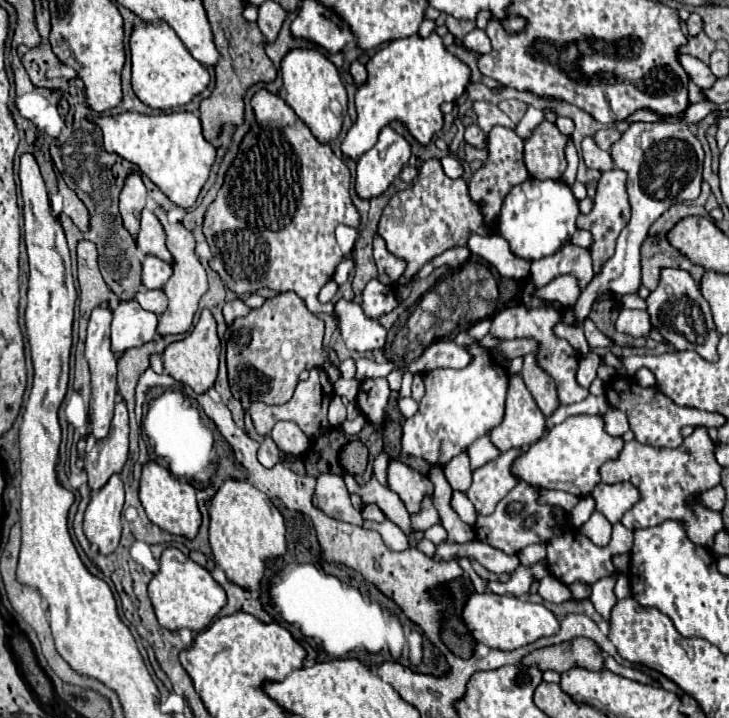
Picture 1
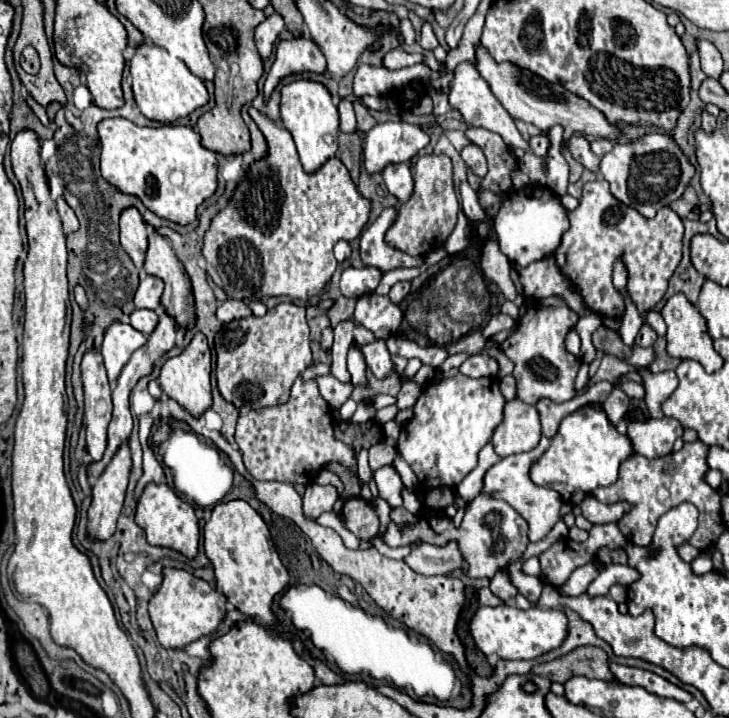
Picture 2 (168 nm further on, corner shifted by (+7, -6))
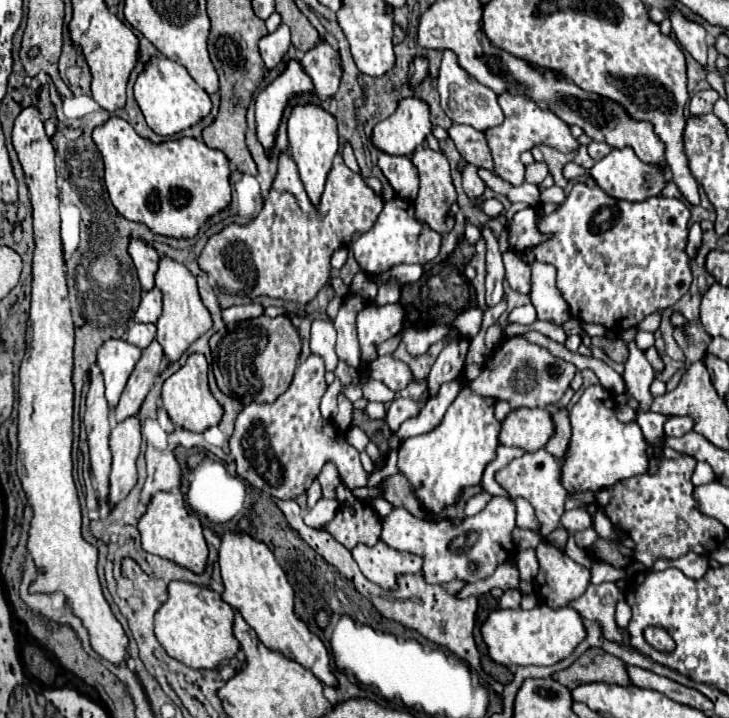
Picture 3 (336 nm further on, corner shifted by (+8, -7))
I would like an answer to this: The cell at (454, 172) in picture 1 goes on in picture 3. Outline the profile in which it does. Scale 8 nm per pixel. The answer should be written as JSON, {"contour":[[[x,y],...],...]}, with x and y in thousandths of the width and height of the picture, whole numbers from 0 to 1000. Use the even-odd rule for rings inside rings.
{"contour":[[[671,318],[663,320],[663,329],[668,334],[668,387],[665,387],[665,421],[668,426],[679,426],[690,415],[690,390],[693,390],[693,373],[687,365],[687,348],[684,340]]]}

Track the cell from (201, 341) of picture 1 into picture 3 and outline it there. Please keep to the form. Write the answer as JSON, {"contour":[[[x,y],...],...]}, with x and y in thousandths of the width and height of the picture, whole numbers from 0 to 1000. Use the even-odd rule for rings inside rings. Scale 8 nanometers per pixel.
{"contour":[[[262,493],[248,515],[243,515],[235,526],[226,529],[221,546],[224,568],[229,571],[235,588],[259,602],[281,602],[289,593],[298,593],[306,579],[306,565],[292,554],[284,538],[284,501],[278,493]]]}

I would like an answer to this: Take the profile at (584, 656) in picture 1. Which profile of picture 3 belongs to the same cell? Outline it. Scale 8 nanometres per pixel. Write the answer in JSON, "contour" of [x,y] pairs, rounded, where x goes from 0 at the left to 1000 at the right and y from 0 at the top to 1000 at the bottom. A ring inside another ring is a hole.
{"contour":[[[808,903],[800,914],[789,919],[786,928],[764,936],[759,947],[778,955],[781,961],[808,950],[830,950],[830,953],[849,953],[849,955],[866,953],[857,922],[852,916],[827,908],[824,903]]]}

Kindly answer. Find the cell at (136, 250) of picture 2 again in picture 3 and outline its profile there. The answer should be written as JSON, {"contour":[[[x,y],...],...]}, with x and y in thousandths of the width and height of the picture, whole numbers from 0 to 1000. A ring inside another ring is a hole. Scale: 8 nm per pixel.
{"contour":[[[180,334],[177,354],[185,365],[193,401],[199,407],[204,407],[213,398],[213,379],[218,373],[218,357],[215,357],[213,345],[202,345],[202,340],[196,334]]]}

